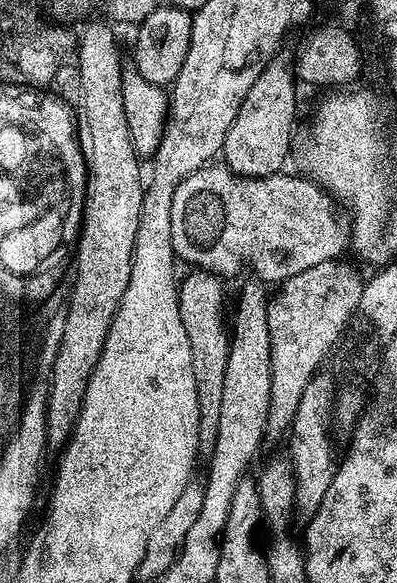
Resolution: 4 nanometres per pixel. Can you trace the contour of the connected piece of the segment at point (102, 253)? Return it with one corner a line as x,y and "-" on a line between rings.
87,22
82,25
83,36
78,37
79,42
79,70
77,73
77,81
79,80
79,108
77,104
77,135
79,138
79,149
84,156
84,162
87,164
87,191
84,198
83,214
81,219
81,227
78,229
77,243
78,246
73,252
73,276
75,272
75,285
71,288
71,301
65,309
65,332
62,335
61,344
57,346
56,361
53,362
49,373
50,388
48,390
48,408
47,408
47,443
48,445
61,446
66,443
72,429
75,428
75,422
79,417
79,407
83,405
85,398
85,390
89,386
89,378
93,374
93,370
97,366
97,362
101,358
101,350
105,346
105,338
109,334
109,326
115,317
115,311
119,309
121,298
125,294
125,290
129,286
129,270
133,262
133,250
135,249
135,239
137,238
137,226
141,218
141,206
143,205
143,190
145,187
145,176
139,173
139,163
141,157
135,151
133,146
133,138
129,134
129,122
125,122
125,102
123,101
123,70
125,67
124,61
119,61
119,44
115,41
115,32
110,28
112,25
107,24
91,24

